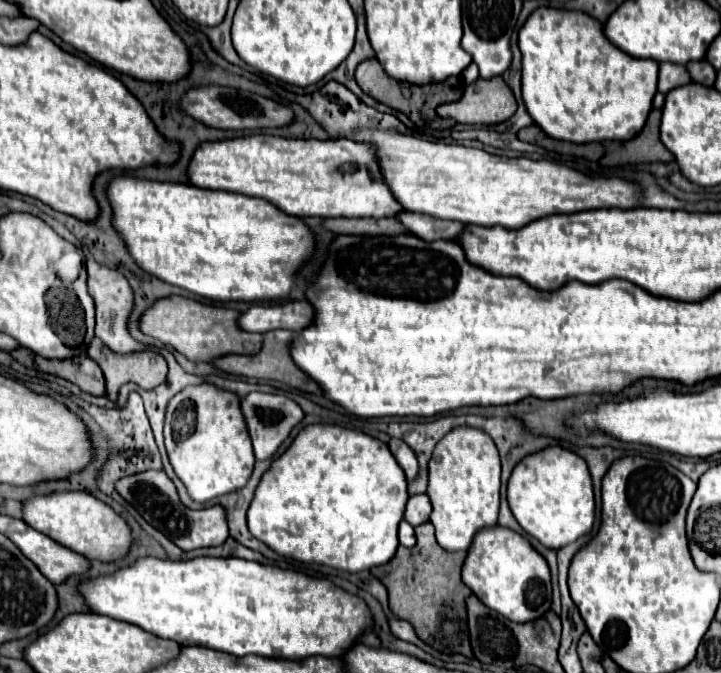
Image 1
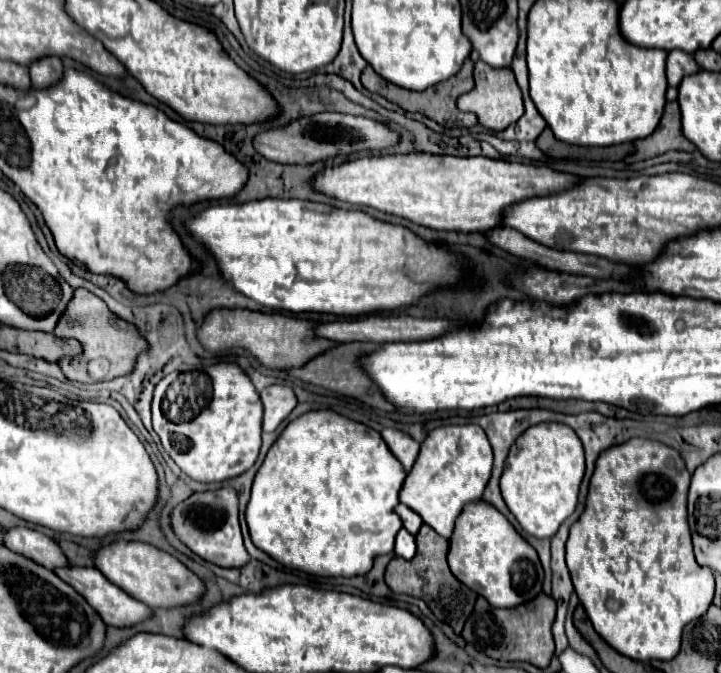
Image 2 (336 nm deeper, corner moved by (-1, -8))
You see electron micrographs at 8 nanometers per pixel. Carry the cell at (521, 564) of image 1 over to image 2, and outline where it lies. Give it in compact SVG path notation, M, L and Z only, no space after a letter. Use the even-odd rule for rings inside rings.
M485 500L465 506L465 514L457 518L457 530L453 530L453 538L449 538L447 562L453 576L473 592L487 598L491 606L513 608L541 594L543 568L535 548L523 540L509 520L499 510L493 510Z

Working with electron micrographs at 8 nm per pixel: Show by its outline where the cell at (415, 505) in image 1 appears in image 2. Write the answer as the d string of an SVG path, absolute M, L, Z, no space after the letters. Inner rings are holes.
M399 504L397 508L395 508L395 512L399 514L399 518L401 518L401 522L403 522L403 528L409 532L409 534L417 534L419 532L419 528L421 528L421 524L423 524L423 520L421 520L421 516L419 514L415 514L411 508L407 508L405 504Z

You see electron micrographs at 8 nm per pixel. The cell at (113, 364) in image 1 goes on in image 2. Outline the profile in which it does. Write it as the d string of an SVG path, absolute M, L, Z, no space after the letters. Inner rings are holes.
M77 288L73 292L73 298L69 302L69 308L65 308L65 314L61 314L61 322L57 322L55 336L59 338L75 338L81 342L83 352L79 358L59 358L57 366L65 374L67 380L77 380L83 384L93 384L101 380L113 380L121 374L127 374L135 358L141 350L147 350L147 344L143 336L137 332L137 328L117 314L113 314L101 298L91 294L85 288Z

